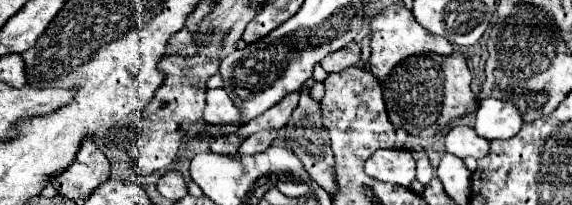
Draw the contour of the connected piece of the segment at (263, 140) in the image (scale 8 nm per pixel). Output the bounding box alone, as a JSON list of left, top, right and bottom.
[236,131,278,155]

